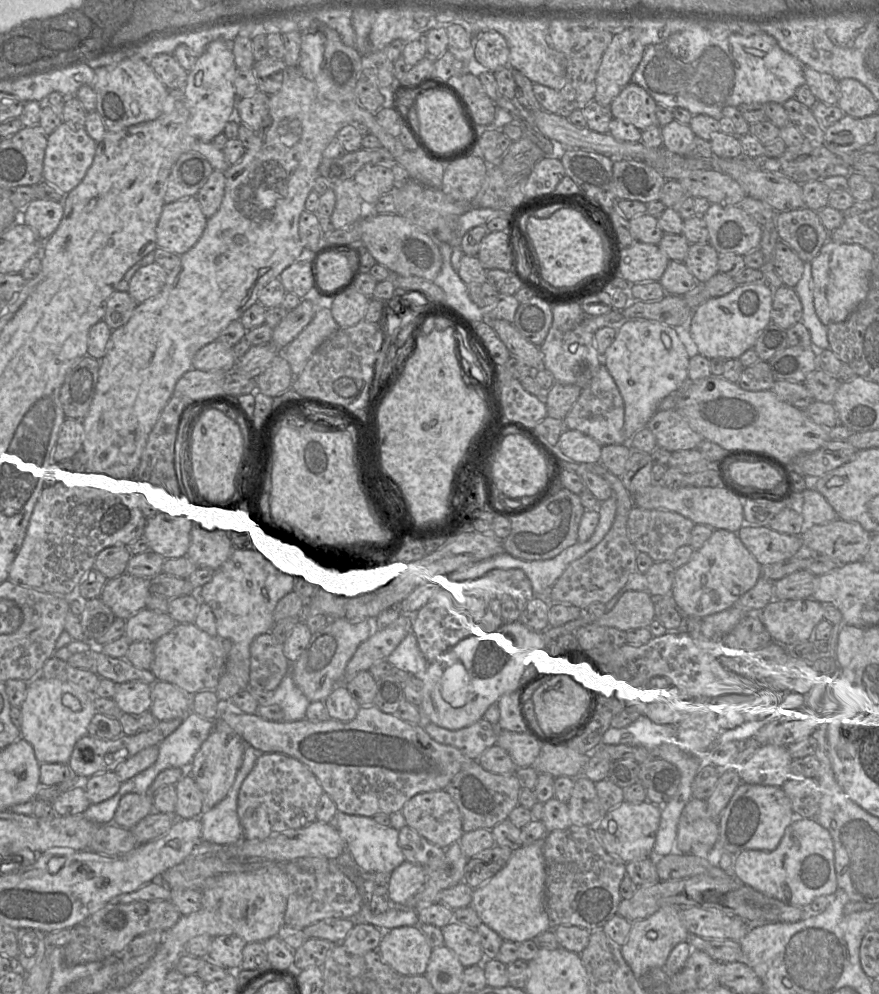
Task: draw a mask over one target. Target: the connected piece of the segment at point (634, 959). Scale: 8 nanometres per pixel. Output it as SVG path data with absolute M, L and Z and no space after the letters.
M679 905L665 906L650 917L632 923L621 952L637 978L651 968L663 968L671 950L678 943L687 941L689 933L680 917L681 908Z

